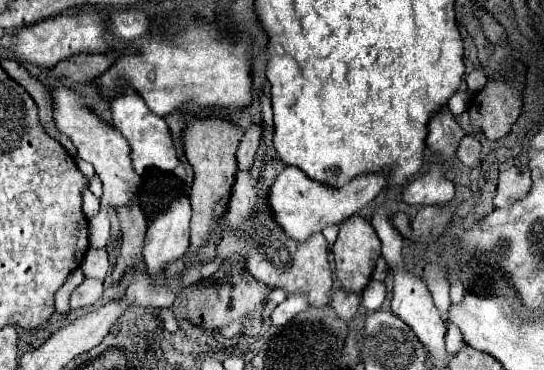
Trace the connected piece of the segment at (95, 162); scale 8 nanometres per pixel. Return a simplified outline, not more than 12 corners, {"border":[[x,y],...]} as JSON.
{"border":[[49,87],[53,121],[103,183],[89,248],[111,237],[108,207],[141,183],[129,143],[77,91]]}

